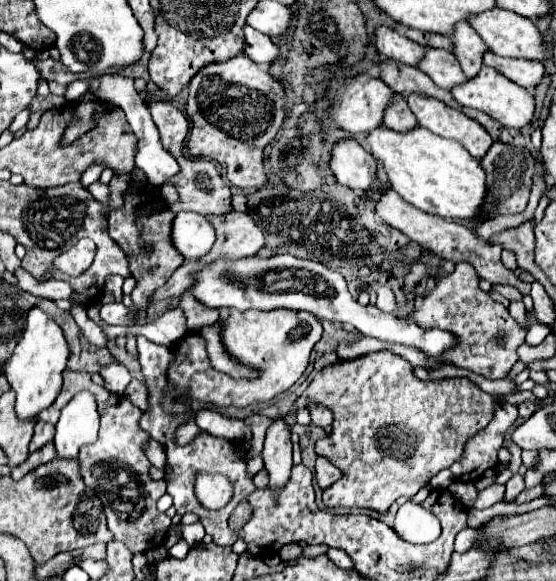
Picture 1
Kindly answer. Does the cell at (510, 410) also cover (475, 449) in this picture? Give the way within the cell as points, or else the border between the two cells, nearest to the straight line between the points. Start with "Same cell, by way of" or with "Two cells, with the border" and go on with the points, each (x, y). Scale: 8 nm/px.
Same cell, by way of (510, 418)

